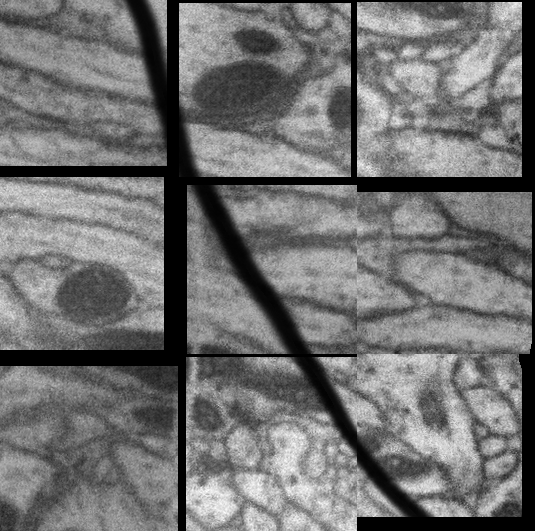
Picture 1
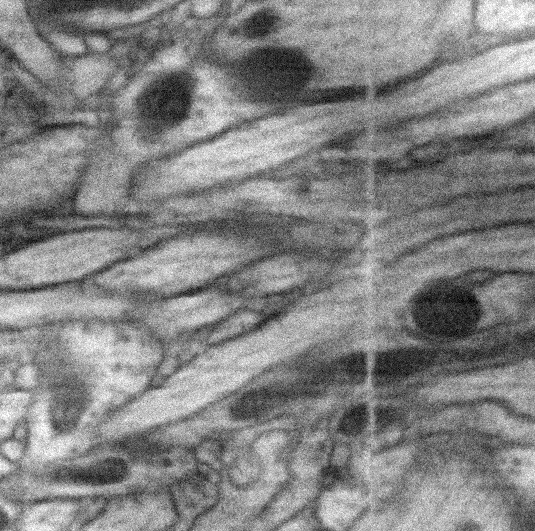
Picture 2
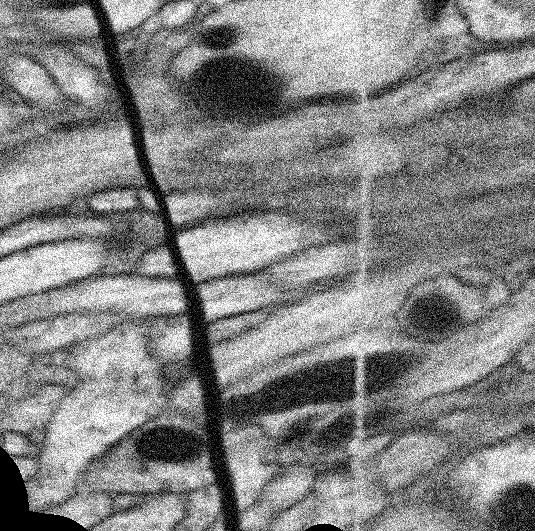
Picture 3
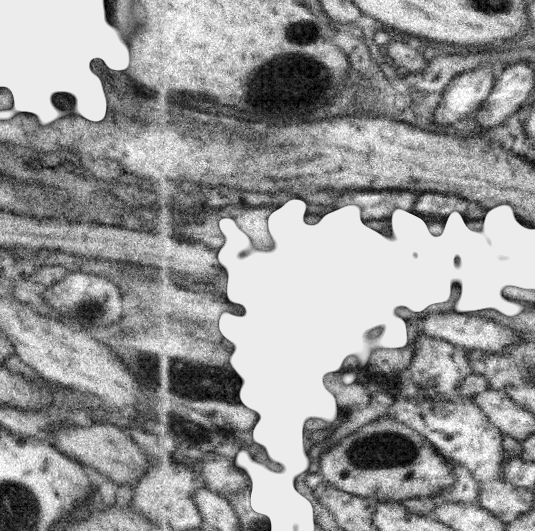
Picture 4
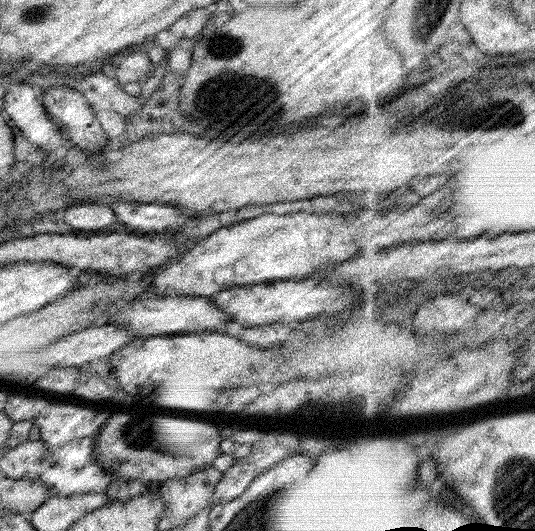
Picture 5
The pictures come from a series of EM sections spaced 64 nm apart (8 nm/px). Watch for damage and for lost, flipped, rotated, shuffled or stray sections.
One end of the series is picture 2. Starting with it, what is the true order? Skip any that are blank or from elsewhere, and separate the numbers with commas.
2, 1, 3, 4, 5

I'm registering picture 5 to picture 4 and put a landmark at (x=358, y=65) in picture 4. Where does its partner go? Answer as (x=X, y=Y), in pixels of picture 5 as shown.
(x=175, y=81)

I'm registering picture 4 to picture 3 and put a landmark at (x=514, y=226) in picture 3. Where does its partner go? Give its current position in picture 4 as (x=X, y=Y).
(x=13, y=224)

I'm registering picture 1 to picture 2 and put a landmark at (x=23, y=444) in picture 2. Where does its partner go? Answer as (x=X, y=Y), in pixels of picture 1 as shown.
(x=478, y=441)

